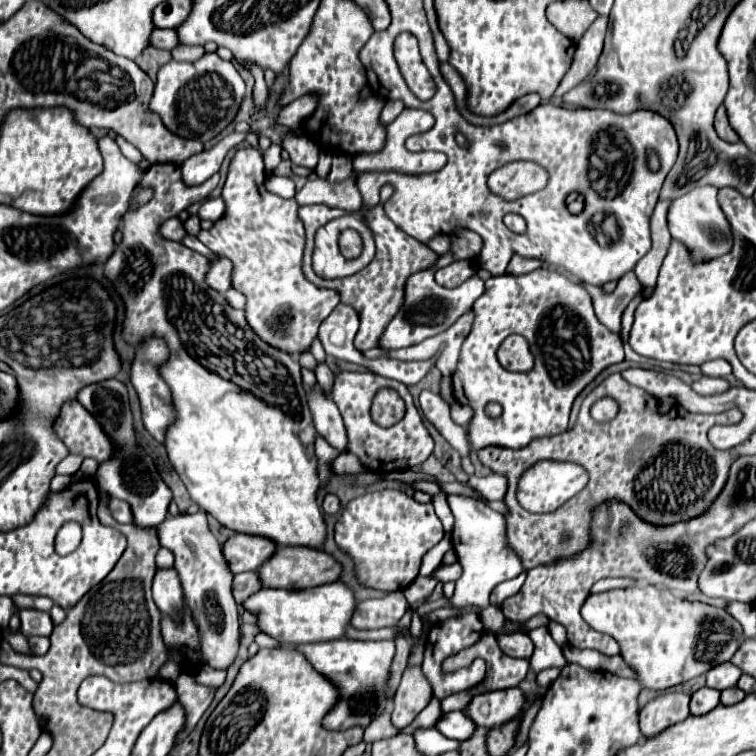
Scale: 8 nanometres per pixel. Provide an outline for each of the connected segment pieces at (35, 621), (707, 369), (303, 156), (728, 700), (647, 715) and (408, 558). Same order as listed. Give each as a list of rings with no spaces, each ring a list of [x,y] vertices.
[[[25,609],[25,611],[19,611],[19,619],[21,619],[21,633],[25,637],[33,637],[33,635],[49,637],[53,631],[53,623],[47,613]]]
[[[715,359],[715,361],[703,363],[701,371],[703,371],[703,375],[709,375],[709,377],[729,377],[731,375],[731,365],[723,359]]]
[[[287,131],[283,135],[283,149],[289,153],[289,157],[295,165],[315,169],[317,157],[319,157],[319,147],[311,137],[297,137],[291,131]]]
[[[737,687],[725,689],[725,691],[721,691],[721,705],[735,705],[735,703],[739,703],[743,697],[745,697],[745,691],[741,691],[741,689],[737,689]]]
[[[665,693],[649,701],[639,713],[639,727],[645,737],[655,737],[669,725],[675,725],[689,717],[689,695]]]
[[[393,489],[361,495],[361,497],[353,499],[343,509],[343,513],[335,525],[335,541],[343,551],[347,551],[353,557],[361,583],[365,583],[367,587],[373,587],[373,589],[381,589],[381,591],[405,589],[419,575],[423,555],[431,547],[435,547],[441,539],[443,539],[443,527],[433,511],[433,505],[417,503],[413,497],[409,497],[401,491],[393,491]]]

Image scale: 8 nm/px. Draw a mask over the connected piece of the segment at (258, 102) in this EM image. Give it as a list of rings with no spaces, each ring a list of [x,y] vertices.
[[[257,67],[251,71],[251,75],[255,77],[255,87],[253,87],[253,103],[257,109],[265,109],[267,101],[269,101],[269,91],[267,91],[267,85],[263,81],[263,71]]]

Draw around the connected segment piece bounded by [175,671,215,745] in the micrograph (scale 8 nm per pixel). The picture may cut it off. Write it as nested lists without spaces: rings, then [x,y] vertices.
[[[183,671],[177,677],[177,681],[175,681],[175,691],[177,691],[179,703],[185,709],[185,725],[183,725],[183,731],[181,731],[181,735],[175,737],[175,745],[179,745],[195,729],[197,721],[201,719],[201,715],[211,705],[215,689],[209,689],[209,687],[203,687],[203,685],[195,683],[193,677],[187,671]]]

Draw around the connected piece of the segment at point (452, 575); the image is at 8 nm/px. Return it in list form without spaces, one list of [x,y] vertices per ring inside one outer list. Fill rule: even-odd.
[[[451,563],[451,565],[439,565],[435,571],[433,571],[433,577],[441,583],[445,581],[457,581],[461,575],[461,565],[459,563]]]

